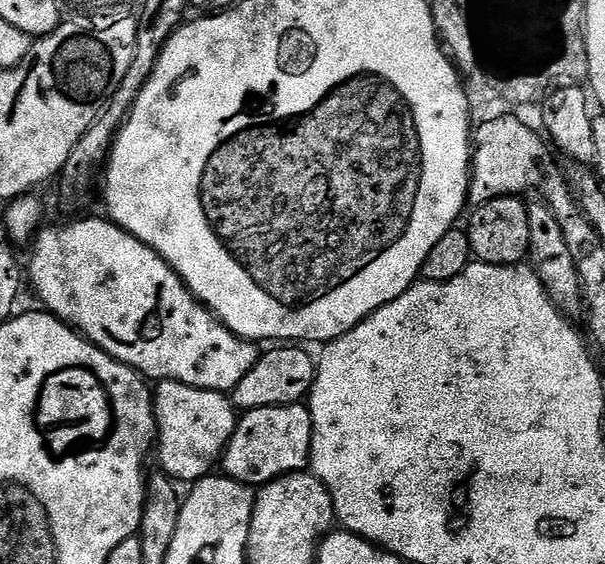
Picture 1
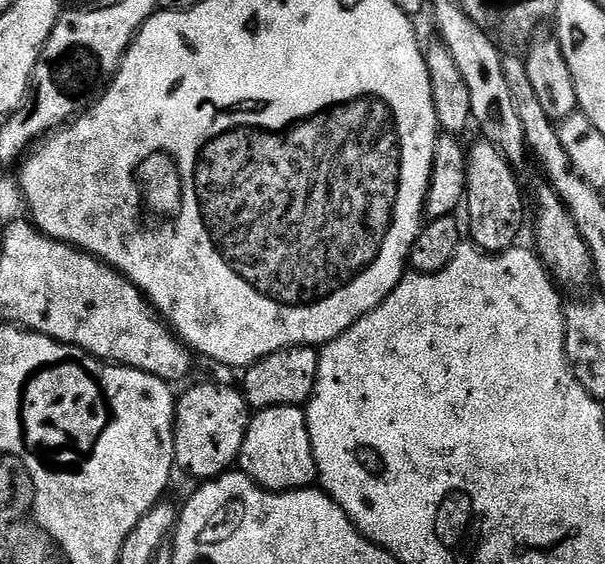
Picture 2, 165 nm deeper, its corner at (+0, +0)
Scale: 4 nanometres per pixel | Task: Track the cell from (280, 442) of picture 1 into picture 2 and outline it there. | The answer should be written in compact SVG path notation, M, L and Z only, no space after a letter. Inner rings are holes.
M300 406L259 409L249 419L238 468L268 492L295 492L313 487L318 477L305 409Z

